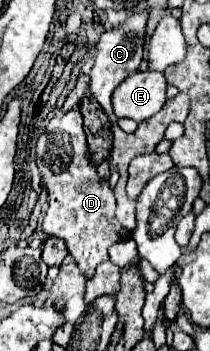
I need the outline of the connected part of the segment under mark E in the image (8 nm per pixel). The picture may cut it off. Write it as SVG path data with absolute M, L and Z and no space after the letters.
M136 71L122 81L114 95L114 113L118 117L130 117L138 123L158 113L166 101L168 81L160 71Z

